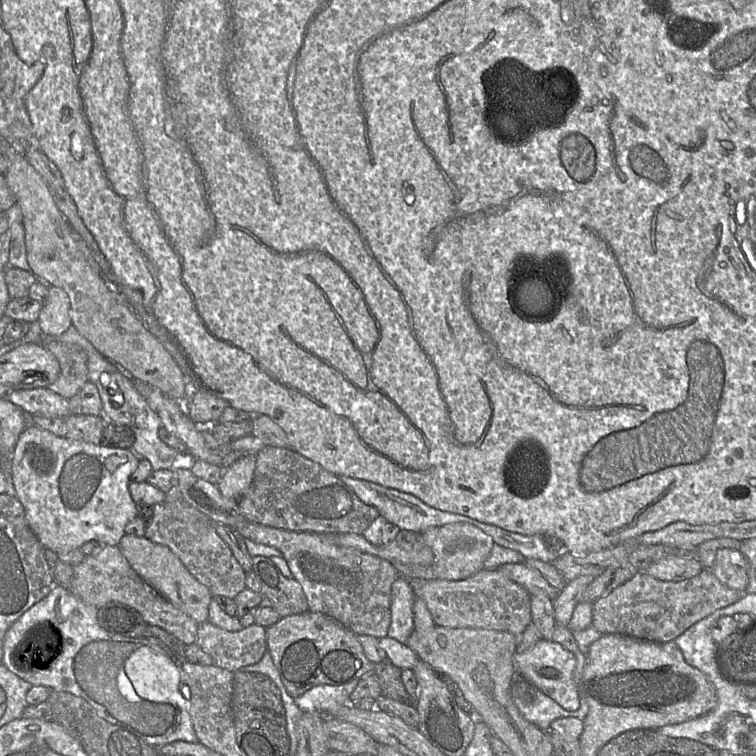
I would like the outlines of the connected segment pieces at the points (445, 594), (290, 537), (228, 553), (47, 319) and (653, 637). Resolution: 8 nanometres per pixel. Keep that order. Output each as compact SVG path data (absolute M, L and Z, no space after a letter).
M483 569L461 580L409 580L415 597L425 601L435 625L506 631L520 637L531 622L531 594L498 569Z
M249 520L239 522L236 531L244 539L276 548L282 553L293 578L302 586L308 611L323 613L356 635L370 635L378 639L387 637L391 624L392 584L400 577L389 561L332 543L331 538L340 534L287 531Z
M184 500L163 502L154 507L152 523L147 526L145 537L150 541L168 547L184 564L187 570L204 586L212 596L225 596L236 598L246 588L246 572L234 557L230 547L222 540L213 527L213 522L208 516L189 505Z
M55 286L49 287L47 302L42 304L38 318L45 337L58 337L72 325L70 299L67 293Z
M640 570L630 580L593 602L592 622L601 634L621 634L655 642L674 641L698 621L739 601L746 591L729 588L711 570L679 582L656 579Z

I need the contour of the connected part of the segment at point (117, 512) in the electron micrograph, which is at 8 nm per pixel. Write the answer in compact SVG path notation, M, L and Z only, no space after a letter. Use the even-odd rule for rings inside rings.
M27 425L12 454L14 496L22 503L29 527L45 549L69 552L89 541L118 546L125 526L138 517L129 484L139 462L140 457L131 449L71 440Z

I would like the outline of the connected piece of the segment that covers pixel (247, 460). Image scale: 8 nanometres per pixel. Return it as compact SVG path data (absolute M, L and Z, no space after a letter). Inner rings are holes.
M245 454L228 468L217 484L221 494L232 500L238 500L250 487L256 469L256 454Z

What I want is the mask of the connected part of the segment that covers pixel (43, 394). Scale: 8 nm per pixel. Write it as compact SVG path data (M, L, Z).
M45 387L16 390L6 398L25 414L65 419L71 415L68 399Z

